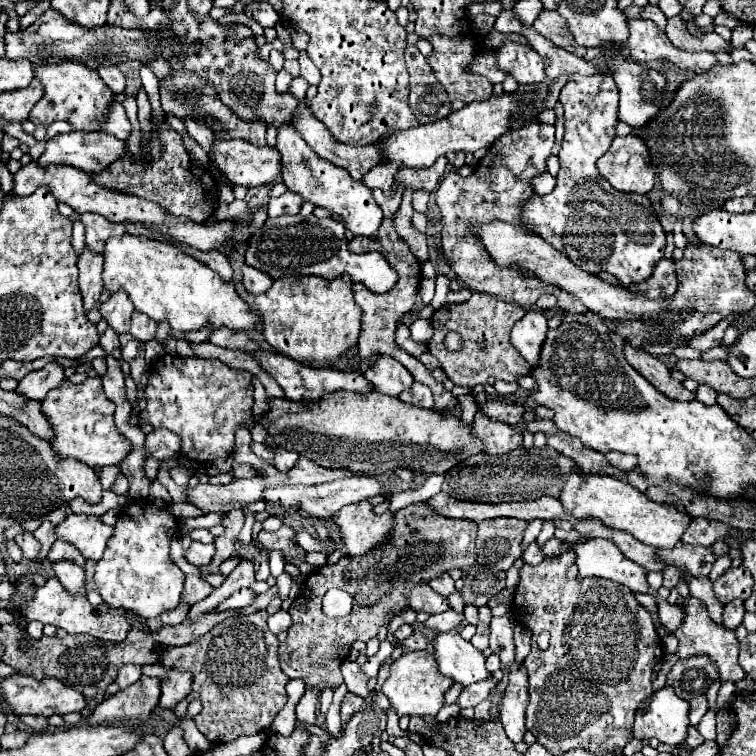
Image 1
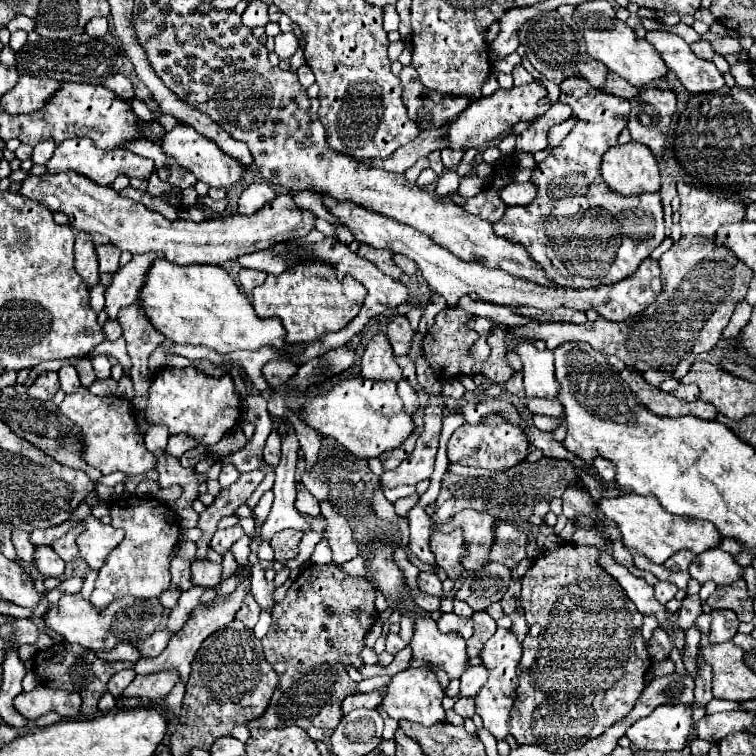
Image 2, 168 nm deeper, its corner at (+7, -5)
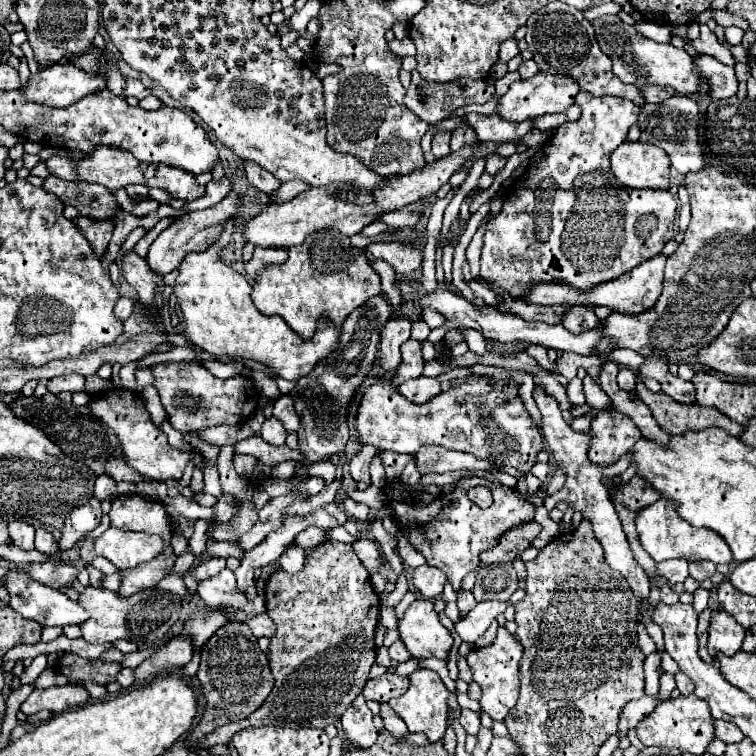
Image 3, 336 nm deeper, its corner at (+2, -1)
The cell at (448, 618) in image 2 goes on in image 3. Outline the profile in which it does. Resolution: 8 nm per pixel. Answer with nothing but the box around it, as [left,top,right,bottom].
[454,602,506,642]

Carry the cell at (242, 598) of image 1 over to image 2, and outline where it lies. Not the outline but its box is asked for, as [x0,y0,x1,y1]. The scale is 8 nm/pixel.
[137,630,169,656]

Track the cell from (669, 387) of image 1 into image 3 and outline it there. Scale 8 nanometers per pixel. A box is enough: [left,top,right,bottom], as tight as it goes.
[636,382,742,436]

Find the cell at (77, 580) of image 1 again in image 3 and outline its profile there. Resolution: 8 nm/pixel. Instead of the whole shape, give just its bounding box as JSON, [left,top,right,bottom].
[36,528,58,554]

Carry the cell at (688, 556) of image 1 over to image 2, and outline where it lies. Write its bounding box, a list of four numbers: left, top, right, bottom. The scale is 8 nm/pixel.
[689,548,743,586]

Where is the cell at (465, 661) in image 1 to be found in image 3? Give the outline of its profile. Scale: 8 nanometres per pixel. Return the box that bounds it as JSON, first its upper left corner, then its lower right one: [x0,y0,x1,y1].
[398,600,454,660]

